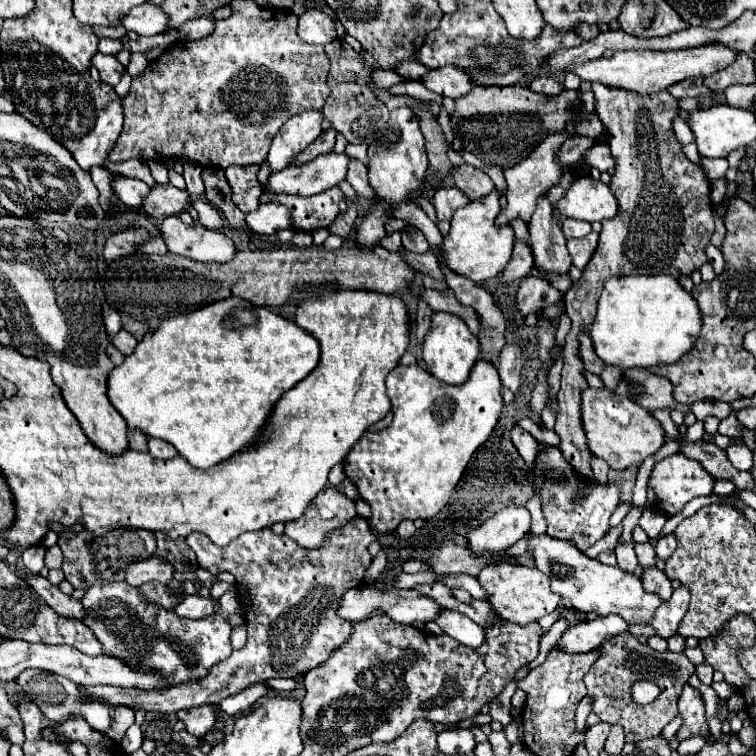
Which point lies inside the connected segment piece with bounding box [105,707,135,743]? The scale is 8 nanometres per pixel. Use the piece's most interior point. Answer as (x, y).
(123, 718)

